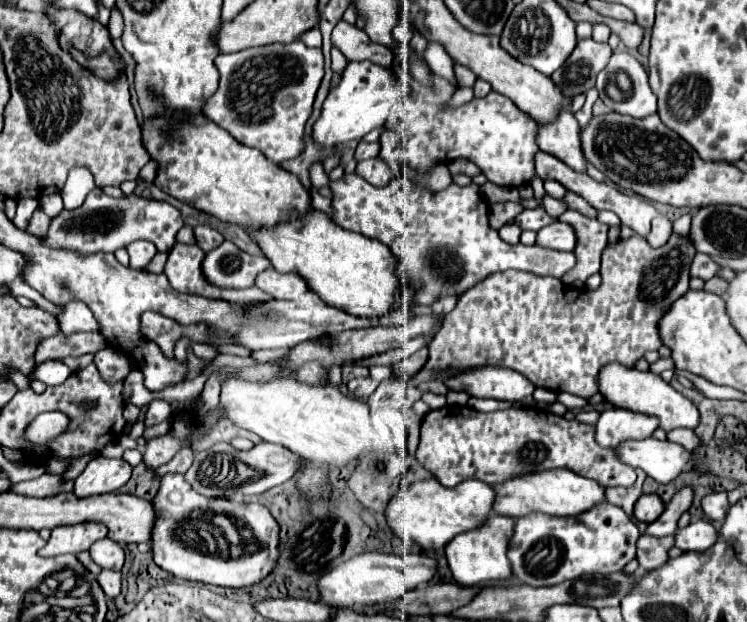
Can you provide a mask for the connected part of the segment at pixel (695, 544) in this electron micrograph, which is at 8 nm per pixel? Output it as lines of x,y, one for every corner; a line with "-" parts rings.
697,520
697,522
691,522
685,528
677,528
673,538
675,538
675,546
681,548
683,552
687,552
687,550
707,550
719,540
713,524
705,522
705,520

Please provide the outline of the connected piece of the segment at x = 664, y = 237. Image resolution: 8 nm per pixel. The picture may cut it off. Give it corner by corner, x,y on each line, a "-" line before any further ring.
657,216
653,220
653,228
647,236
647,242
653,246
653,248
659,248
661,244
665,244
671,236
671,230
673,230
673,222
667,218
667,216

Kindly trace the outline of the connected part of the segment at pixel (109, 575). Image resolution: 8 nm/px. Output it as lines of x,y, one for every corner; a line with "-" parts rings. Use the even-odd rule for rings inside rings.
101,570
101,574
97,576
97,582
101,584
101,588
107,596
117,596
121,592
121,572

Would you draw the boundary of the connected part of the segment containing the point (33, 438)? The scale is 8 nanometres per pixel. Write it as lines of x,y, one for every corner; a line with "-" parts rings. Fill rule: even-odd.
43,412
39,414
27,428
25,428
25,440
33,446
47,448
47,444
59,436
59,432
67,430
67,414
63,412

